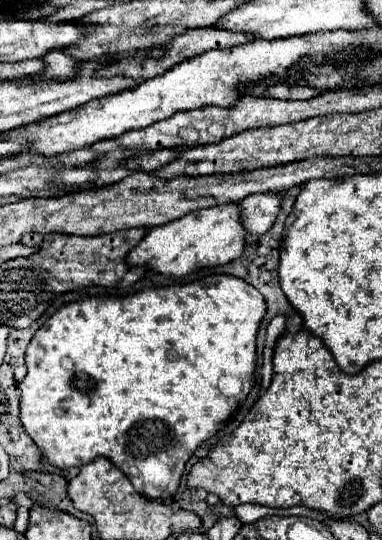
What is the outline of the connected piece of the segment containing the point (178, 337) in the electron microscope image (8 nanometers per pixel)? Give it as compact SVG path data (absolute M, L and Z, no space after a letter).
M218 278L216 284L190 282L182 286L151 287L150 290L142 290L128 296L106 296L106 298L84 296L80 300L64 304L46 320L46 324L34 334L34 338L28 344L28 350L26 350L28 374L18 384L22 392L20 396L22 426L52 466L66 470L76 464L84 466L92 462L96 456L104 456L130 478L138 494L152 500L170 498L180 484L188 458L194 454L200 442L214 436L222 428L222 424L228 420L232 410L248 396L254 380L254 370L256 370L256 334L264 318L264 312L266 312L266 302L262 294L242 278L236 278L234 282L224 282Z

